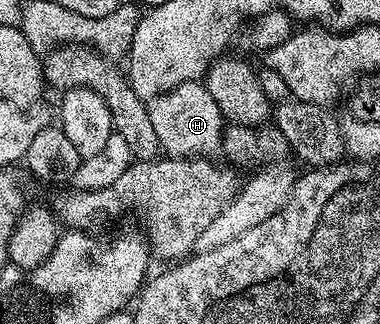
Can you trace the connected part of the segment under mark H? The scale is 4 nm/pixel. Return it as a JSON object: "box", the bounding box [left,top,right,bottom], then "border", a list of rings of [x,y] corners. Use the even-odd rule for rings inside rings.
{"box":[147,80,226,158],"border":[[[200,80],[182,82],[182,86],[147,101],[147,106],[161,149],[169,157],[212,158],[223,149],[226,121],[218,102],[210,98],[210,90]]]}

